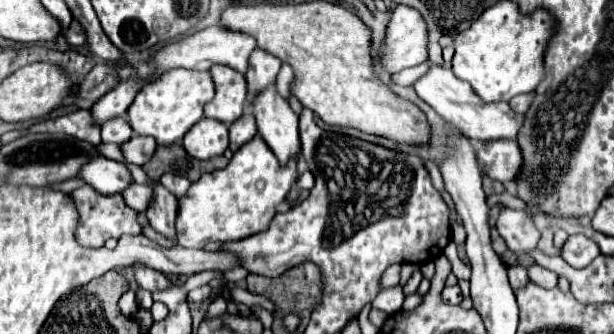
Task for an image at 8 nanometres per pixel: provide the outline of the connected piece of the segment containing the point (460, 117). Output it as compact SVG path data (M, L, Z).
M431 64L427 74L421 76L413 86L421 100L425 100L443 120L459 128L471 140L487 142L487 140L499 140L499 138L511 138L511 140L517 138L517 130L521 128L523 114L513 114L507 102L495 102L495 104L481 102L481 98L473 94L473 88L467 82L459 80L451 68Z

